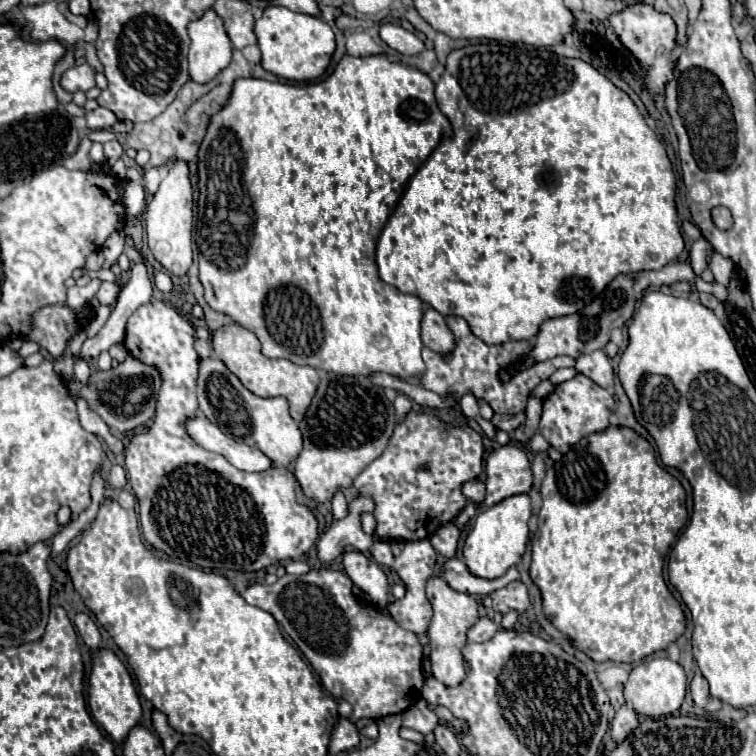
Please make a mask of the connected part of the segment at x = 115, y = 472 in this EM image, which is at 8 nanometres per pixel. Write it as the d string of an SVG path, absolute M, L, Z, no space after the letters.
M113 465L111 471L109 471L109 477L107 477L107 483L109 483L111 489L123 489L125 483L127 483L125 469L121 465Z

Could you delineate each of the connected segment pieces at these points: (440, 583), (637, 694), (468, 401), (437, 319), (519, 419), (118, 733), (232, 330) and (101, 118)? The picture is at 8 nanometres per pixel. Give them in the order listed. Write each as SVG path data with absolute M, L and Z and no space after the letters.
M429 577L427 579L427 599L433 607L433 617L431 617L431 623L427 629L427 635L431 639L431 673L435 679L443 681L445 685L457 685L465 673L463 657L461 657L459 649L467 641L465 631L479 617L479 603L475 601L475 597L451 589L443 577Z
M649 659L633 667L625 683L625 701L635 709L639 717L665 717L679 713L685 699L687 675L683 667L671 659Z
M471 393L465 395L465 397L459 401L459 405L461 405L463 413L465 413L469 419L477 419L477 417L479 417L479 405L477 405L475 397L471 397Z
M425 307L421 321L421 339L425 347L437 353L449 353L453 349L453 333L449 331L445 317L433 307Z
M517 413L517 415L493 415L491 423L497 427L497 429L503 429L507 431L509 435L525 421L525 413Z
M107 647L95 649L91 651L91 659L93 659L93 667L91 667L89 689L87 689L91 715L111 735L113 741L123 743L123 737L127 737L127 729L131 729L131 725L137 725L141 719L141 703L139 703L137 689L133 685L127 667L111 649Z
M231 323L213 333L213 351L227 365L227 369L239 377L239 381L259 397L277 397L283 395L289 401L289 411L295 421L305 417L305 411L311 405L311 399L319 385L319 373L315 367L297 365L289 359L269 359L261 353L259 339L253 331Z
M97 107L95 111L87 113L87 127L91 131L95 129L111 129L119 119L115 117L115 113L111 113L111 109L105 107Z

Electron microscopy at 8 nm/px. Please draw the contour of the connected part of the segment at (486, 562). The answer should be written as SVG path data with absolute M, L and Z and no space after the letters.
M527 493L511 495L501 503L489 507L487 511L481 511L475 519L471 533L463 543L463 559L467 569L471 569L471 573L475 573L477 577L495 579L501 577L509 567L517 565L527 549L531 515L533 515L533 505Z

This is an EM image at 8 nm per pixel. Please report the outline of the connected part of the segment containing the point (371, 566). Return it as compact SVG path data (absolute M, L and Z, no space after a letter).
M351 549L351 551L343 553L343 567L345 567L345 573L349 575L349 579L363 593L367 593L375 605L379 605L379 607L387 605L387 593L389 593L387 575L373 559L363 555L361 551Z

